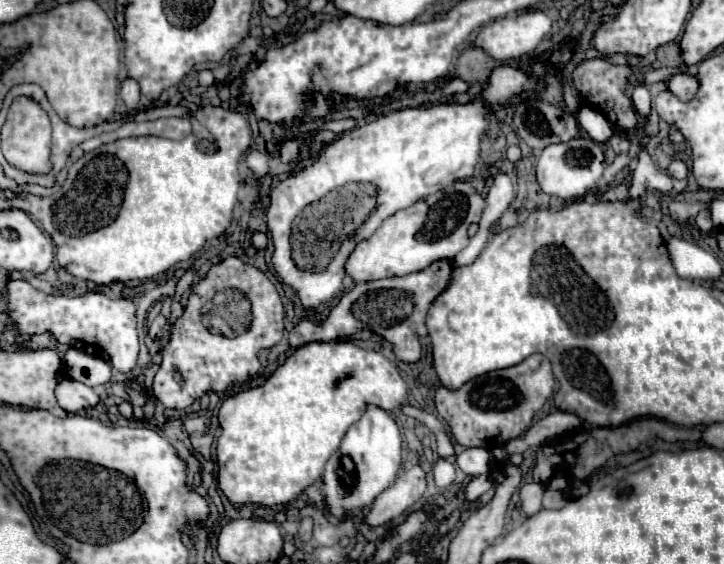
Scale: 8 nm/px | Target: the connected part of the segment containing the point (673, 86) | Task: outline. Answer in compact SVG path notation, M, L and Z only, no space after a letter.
M678 73L678 75L670 77L668 89L670 89L680 101L686 103L686 101L690 101L690 99L696 95L696 91L698 91L698 81L696 81L696 77L690 77L690 75L686 75L686 73Z

